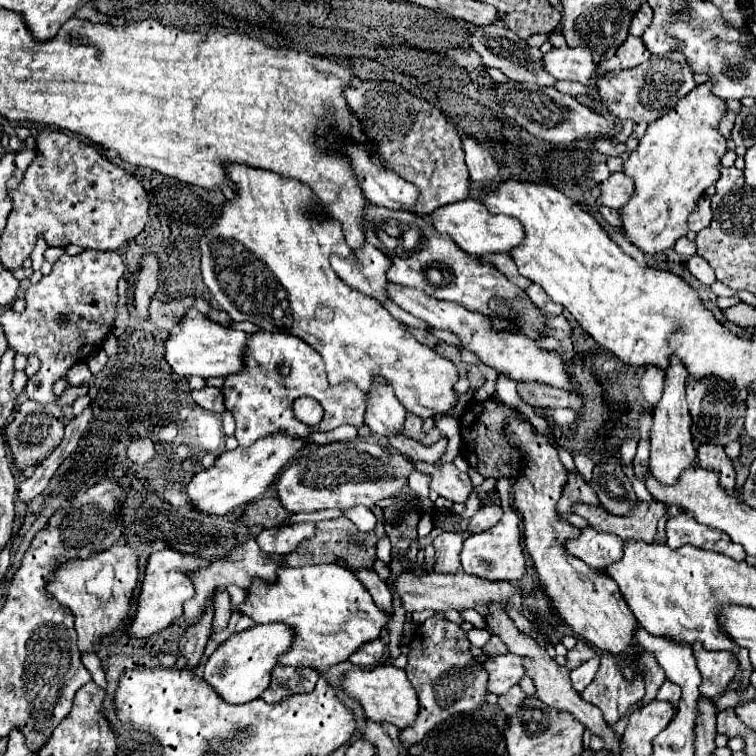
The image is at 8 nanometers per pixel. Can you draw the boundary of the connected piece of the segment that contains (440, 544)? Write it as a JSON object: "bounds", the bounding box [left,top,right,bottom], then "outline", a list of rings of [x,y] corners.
{"bounds":[434,531,464,574],"outline":[[[446,531],[434,539],[436,573],[454,574],[461,567],[460,551],[464,539],[458,533]]]}

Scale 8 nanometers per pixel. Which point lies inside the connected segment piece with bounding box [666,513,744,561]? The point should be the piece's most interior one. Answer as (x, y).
(680, 529)

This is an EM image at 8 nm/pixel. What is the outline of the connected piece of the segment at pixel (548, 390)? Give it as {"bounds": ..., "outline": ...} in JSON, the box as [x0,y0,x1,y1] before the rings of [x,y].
{"bounds":[518,383,582,413],"outline":[[[518,383],[518,395],[532,407],[570,407],[576,413],[582,409],[582,399],[576,393],[546,383]]]}

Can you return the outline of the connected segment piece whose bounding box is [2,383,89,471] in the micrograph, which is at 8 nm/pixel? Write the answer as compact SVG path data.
M82 383L78 386L70 386L58 399L56 403L50 403L50 405L40 405L36 401L24 401L22 407L18 409L16 417L12 423L8 423L2 431L6 443L10 445L10 451L12 451L12 457L14 457L14 463L20 471L26 471L26 469L34 469L40 461L44 461L44 457L48 457L62 441L64 437L64 423L62 423L62 409L66 405L72 405L74 397L80 397L80 395L86 395L89 392L88 383Z

